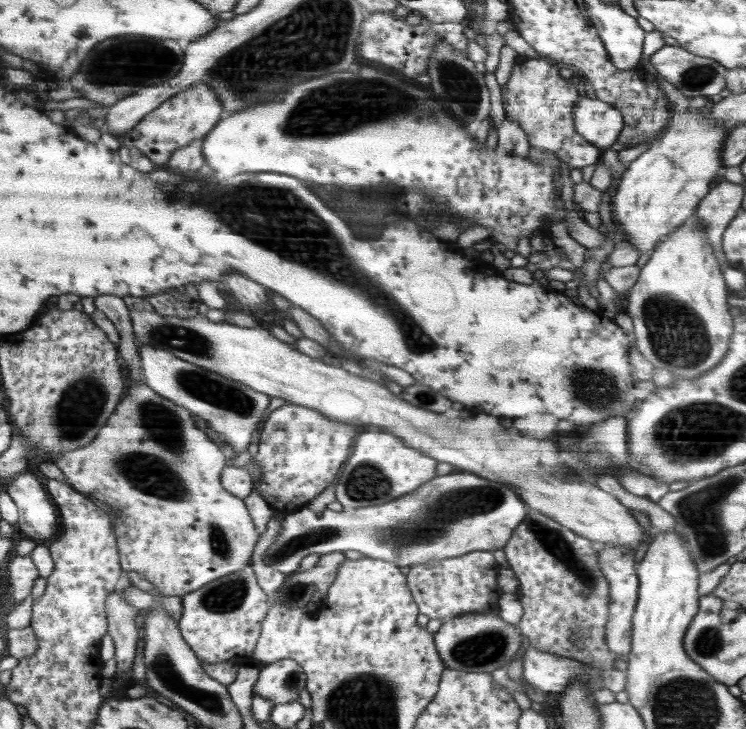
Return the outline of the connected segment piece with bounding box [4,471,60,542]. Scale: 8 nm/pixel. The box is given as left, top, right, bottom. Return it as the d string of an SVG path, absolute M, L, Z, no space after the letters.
M20 472L4 488L18 507L18 528L30 540L46 542L58 536L60 520L56 520L56 506L32 472Z

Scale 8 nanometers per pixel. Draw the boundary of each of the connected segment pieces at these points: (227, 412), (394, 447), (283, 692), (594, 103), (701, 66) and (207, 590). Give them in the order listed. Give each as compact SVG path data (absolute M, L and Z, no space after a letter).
M142 344L139 355L143 368L140 376L144 383L156 390L156 393L208 420L210 426L222 435L223 440L236 454L244 452L250 446L254 432L260 430L260 422L264 420L264 412L268 410L270 395L256 391L216 371L208 371L204 367L196 366L195 363L186 362L165 350Z
M380 428L362 432L360 438L356 438L355 448L348 458L347 466L344 466L342 474L339 475L338 486L335 489L336 500L346 511L386 504L432 481L436 476L436 464L438 461L435 458L422 453L420 449L408 446L391 432Z
M282 659L260 666L253 693L272 700L276 705L300 700L300 691L306 687L307 679L300 663Z
M591 92L587 97L580 95L572 118L575 130L601 150L616 144L624 128L622 113Z
M664 45L655 54L652 54L650 60L656 71L689 99L696 98L696 96L708 98L714 96L714 94L720 94L724 88L727 88L726 72L728 69L723 64L712 58L691 54L691 51L684 49L680 45Z
M250 559L244 569L184 595L179 629L200 661L215 663L242 658L250 666L255 666L257 662L253 654L269 608L267 593L259 585Z

